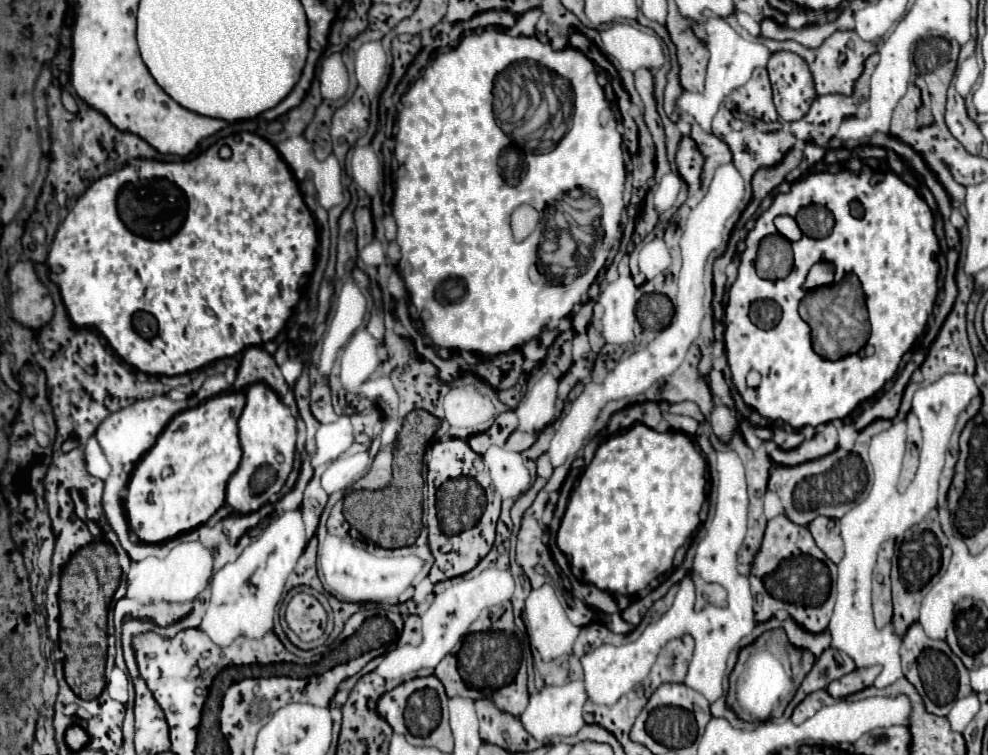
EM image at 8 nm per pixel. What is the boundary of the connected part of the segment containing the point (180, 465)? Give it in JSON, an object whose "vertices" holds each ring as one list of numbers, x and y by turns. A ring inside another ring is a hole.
{"vertices":[[233,391,213,397,171,419,155,447,135,467,127,485,125,509,129,527,145,543,161,543,191,531,225,505,225,487,241,461,237,421,245,407,245,393]]}

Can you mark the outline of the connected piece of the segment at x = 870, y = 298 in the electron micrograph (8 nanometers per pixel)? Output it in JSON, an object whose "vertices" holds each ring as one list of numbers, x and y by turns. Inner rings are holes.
{"vertices":[[863,165,861,167,861,171,859,173,853,173,853,171,849,171,849,169,843,169,843,171,839,171,839,173,811,173,811,175,807,175,805,179,799,179,797,183,793,183,791,187,789,187,789,191,787,193,779,193,775,199,773,199,773,203,771,203,771,207,759,217,759,219,755,220,755,227,748,232,748,235,745,239,745,251,741,253,741,265,739,265,739,275,737,275,737,279,735,279,735,283,731,285,731,289,729,289,729,297,727,297,727,307,725,307,725,353,727,353,727,361,729,361,729,367,731,367,731,375,733,375,733,383,735,383,735,387,737,387,737,391,741,393,741,397,743,397,743,401,749,405,749,407,753,407,753,409,757,409,763,417,767,417,767,419,783,419,785,423,789,423,791,427,795,427,795,429,801,429,801,427,805,427,805,425,811,425,811,427,817,427,817,425,821,425,821,423,829,423,829,421,833,421,833,419,843,419,843,417,847,417,863,399,867,399,867,397,871,397,871,395,875,395,887,381,891,381,893,377,895,377,895,373,897,373,897,367,899,367,899,361,901,361,901,357,913,347,913,343,919,339,919,335,923,333,923,329,925,329,925,323,927,323,927,319,929,319,929,315,932,314,933,308,935,306,935,297,937,297,937,275,939,275,939,263,937,263,937,253,939,253,939,241,937,241,937,235,935,235,935,219,933,219,933,213,931,213,931,209,929,209,929,205,925,203,925,199,911,187,911,185,907,185,897,173,893,173,891,169,887,169,883,175,879,175,881,179,873,179,875,177,875,171,871,169,871,167,867,167,867,165],[853,201,859,201,861,205,863,205,863,217,853,217,851,215,851,203],[811,203,819,203,819,205,825,205,833,215,835,215,835,233,831,233,829,237,825,237,825,239,811,239,811,237,801,237,799,241,793,243,793,257,794,257,794,268,785,279,781,279,781,281,765,281,765,279,761,279,757,273,755,273,755,253,757,253,757,245,759,245,759,241,761,241,766,236,775,234,777,232,776,227,774,226,774,219,777,215,791,215,791,217,795,217,797,215,797,211,801,209,801,207,805,207,805,205,811,205],[817,261,828,261,834,264,835,274,834,281,835,283,840,282,848,273,855,273,857,277,859,277,859,281,861,281,861,285,863,285,863,291,865,291,865,295,867,295,867,309,869,309,869,313,871,313,871,341,867,343,867,345,871,345,873,347,873,353,871,355,867,355,863,349,859,351,859,353,853,353,853,355,847,355,847,357,841,357,841,359,837,359,837,361,831,361,831,359,823,359,821,355,817,355,815,351,813,351,813,345,811,345,811,327,801,319,801,315,799,315,798,307,799,303,801,303,801,299,805,296,806,292,801,289,801,285,803,285,803,281,805,281,805,275,809,273,809,269,817,263],[755,301,769,301,769,303,773,303,775,305,775,311,771,311,771,315,769,315,769,319,763,319,763,313,765,311,753,311,753,303],[751,369,757,369,759,373,761,373,761,385,757,387,757,389,749,389,747,387,747,383,745,383,745,377,747,377,747,373,751,371]]}

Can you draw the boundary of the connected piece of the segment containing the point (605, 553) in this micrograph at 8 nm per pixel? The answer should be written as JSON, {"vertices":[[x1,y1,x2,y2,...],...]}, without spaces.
{"vertices":[[633,425,627,431,609,437,605,443,599,445,593,461,583,471,581,479,577,481,577,487,573,489,573,493,569,497,569,505,567,505,567,511,563,515,563,521,561,521,561,527,559,527,559,533,557,533,559,549,569,557,571,565,583,573,585,581,593,583,595,587,599,587,603,591,611,591,611,593,619,593,619,595,633,595,633,593,649,587,657,577,661,577,665,571,671,569,675,551,691,537,691,533,695,531,695,527,701,521,699,519,699,511,701,511,701,507,705,503,705,485,707,485,705,467,707,467,705,457,697,451,693,439,689,435,685,435,685,433,677,433,677,431,659,433,659,431,655,431,655,429,647,427,647,425]]}

